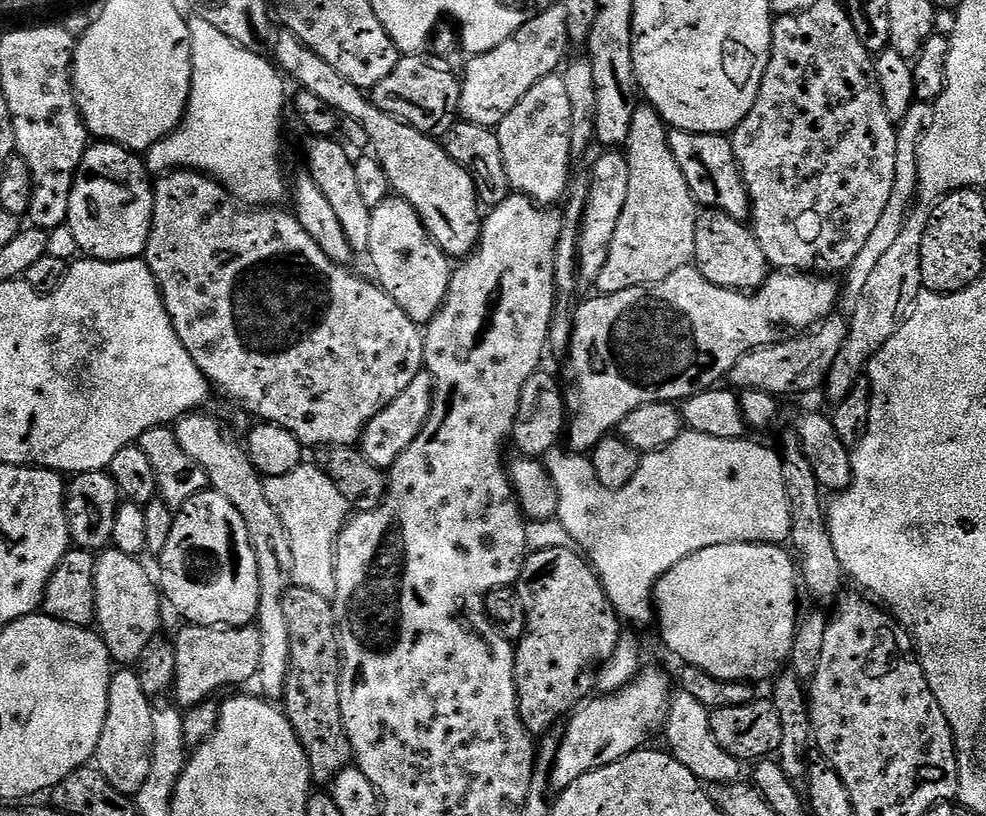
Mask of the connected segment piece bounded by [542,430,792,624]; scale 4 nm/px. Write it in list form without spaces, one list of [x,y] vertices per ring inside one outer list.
[[[691,430],[681,431],[680,436],[670,446],[661,448],[659,452],[649,452],[641,459],[638,474],[626,482],[621,488],[607,488],[598,482],[598,474],[594,474],[591,459],[584,454],[570,454],[569,449],[557,446],[550,449],[542,458],[544,468],[552,477],[556,491],[556,516],[562,527],[568,531],[571,543],[586,557],[589,564],[596,570],[597,576],[604,581],[604,589],[614,606],[617,616],[621,621],[633,620],[636,624],[653,623],[654,620],[654,584],[682,558],[694,554],[698,550],[706,550],[710,546],[723,544],[778,544],[783,545],[792,534],[792,507],[786,498],[786,482],[782,482],[782,462],[779,451],[771,452],[760,444],[755,444],[751,438],[743,440],[727,440],[726,438],[710,438],[710,434],[698,434]]]

